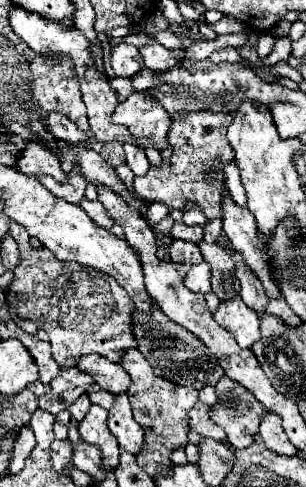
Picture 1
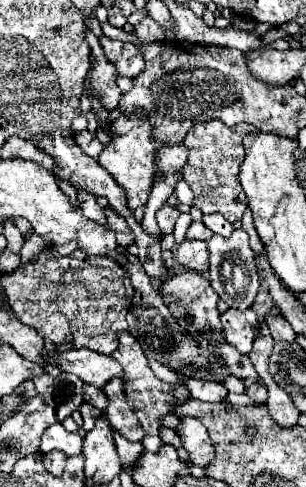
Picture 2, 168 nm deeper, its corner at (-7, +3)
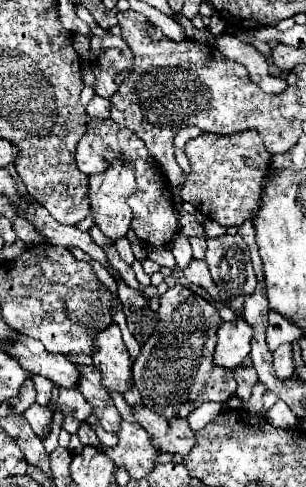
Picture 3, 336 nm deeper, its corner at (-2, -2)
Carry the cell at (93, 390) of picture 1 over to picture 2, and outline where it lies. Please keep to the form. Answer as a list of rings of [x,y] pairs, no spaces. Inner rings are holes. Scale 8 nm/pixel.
[[[87,386],[87,390],[83,390],[83,400],[85,400],[87,404],[99,408],[99,410],[105,410],[107,404],[109,404],[107,396],[103,394],[103,390],[101,390],[101,388],[95,388],[95,386]]]

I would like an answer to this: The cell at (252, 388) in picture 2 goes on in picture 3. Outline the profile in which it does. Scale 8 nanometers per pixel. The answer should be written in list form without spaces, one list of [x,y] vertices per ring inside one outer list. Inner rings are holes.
[[[238,367],[234,369],[234,377],[238,381],[238,389],[236,389],[236,395],[242,397],[244,401],[250,399],[252,395],[252,387],[258,383],[258,373],[254,371],[254,367]]]

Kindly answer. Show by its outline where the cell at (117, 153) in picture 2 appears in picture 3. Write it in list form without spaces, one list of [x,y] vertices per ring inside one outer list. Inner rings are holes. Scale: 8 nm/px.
[[[116,157],[110,161],[108,169],[104,173],[96,173],[90,177],[90,203],[96,211],[94,225],[102,229],[106,237],[116,241],[118,237],[124,237],[130,229],[132,221],[132,209],[128,205],[128,197],[136,191],[136,177],[134,177],[134,165],[126,161],[124,157]]]

